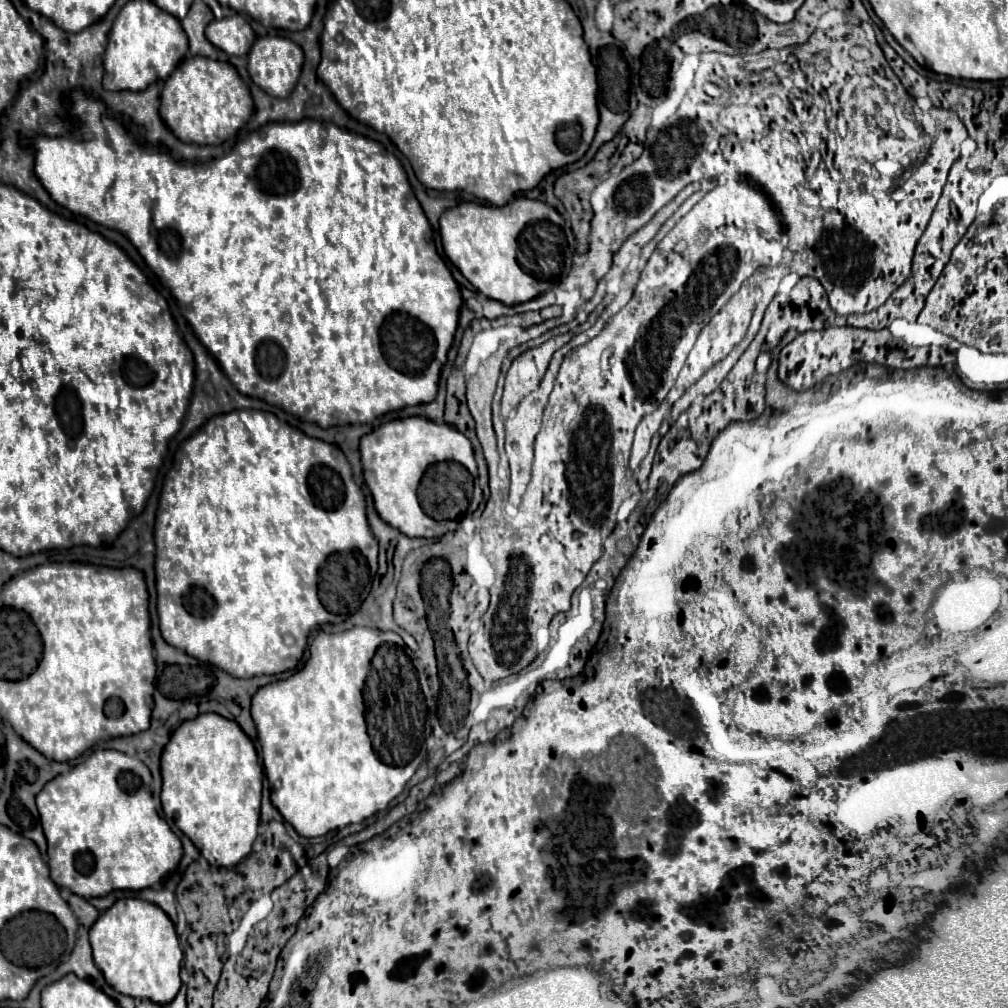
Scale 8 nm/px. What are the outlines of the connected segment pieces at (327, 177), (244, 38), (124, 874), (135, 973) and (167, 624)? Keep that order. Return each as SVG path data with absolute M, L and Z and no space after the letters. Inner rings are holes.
M72 90L66 96L66 106L74 118L82 121L82 124L78 124L78 132L64 136L36 136L34 140L22 140L20 144L22 148L34 150L34 176L48 190L54 202L74 214L86 216L106 228L122 232L132 242L132 246L136 246L150 270L164 282L164 286L182 306L182 312L190 322L194 334L244 396L260 398L272 406L284 408L288 414L300 416L302 420L318 424L320 428L366 424L388 412L402 410L406 406L428 404L430 400L434 400L440 370L446 364L446 354L452 346L458 328L458 312L461 311L464 300L460 286L436 252L432 228L408 184L400 160L394 154L386 152L382 144L365 136L352 134L346 129L342 130L330 122L313 119L304 119L296 124L272 122L249 133L233 147L230 154L210 162L188 164L172 160L168 152L160 152L148 144L136 142L118 120L108 118L106 104L88 92Z
M240 14L222 20L212 20L206 26L206 38L230 56L246 56L256 40L254 30Z
M96 750L68 774L60 774L36 796L40 822L48 840L50 878L60 888L68 888L82 898L106 896L112 890L144 890L164 882L178 870L182 842L160 818L150 790L152 774L142 760L118 750Z
M138 898L118 900L96 920L90 930L90 946L96 966L116 992L162 1006L170 1004L178 994L184 952L174 924L158 906Z
M234 410L230 414L216 416L196 430L177 450L174 470L171 470L164 482L160 504L156 512L154 542L156 542L156 592L158 592L158 614L160 614L160 632L168 644L184 650L186 654L210 662L216 668L228 672L236 678L252 678L262 674L280 674L294 670L304 656L312 628L341 622L343 616L330 614L318 600L318 568L334 552L342 550L360 550L368 560L372 572L378 570L378 542L370 532L366 518L366 500L362 490L352 480L352 468L344 452L322 440L310 438L300 430L292 430L280 422L272 412L262 410Z

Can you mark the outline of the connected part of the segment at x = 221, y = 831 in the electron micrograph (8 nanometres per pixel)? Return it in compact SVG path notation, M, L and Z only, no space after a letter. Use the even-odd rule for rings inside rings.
M202 714L194 720L186 720L170 738L168 746L164 748L164 754L162 754L162 778L164 778L164 784L162 784L162 808L166 814L172 814L176 826L194 842L194 846L202 852L202 856L212 864L212 866L234 866L238 864L242 858L246 858L250 852L252 852L252 844L258 836L258 828L260 824L260 796L262 796L262 784L263 784L263 768L258 764L258 754L256 754L256 748L252 744L252 740L242 732L242 728L232 722L232 720L226 720L218 714Z

